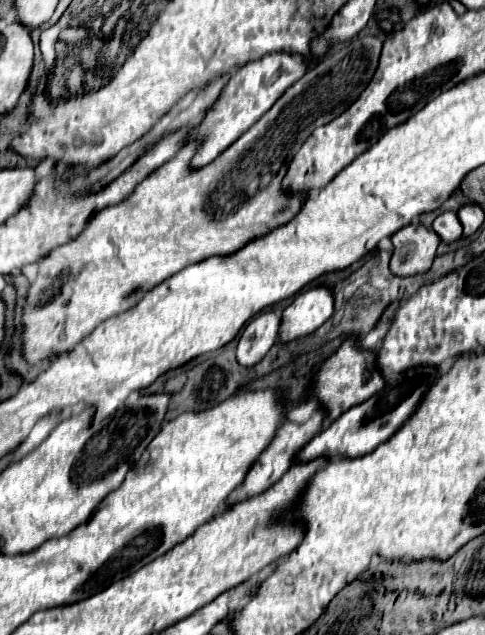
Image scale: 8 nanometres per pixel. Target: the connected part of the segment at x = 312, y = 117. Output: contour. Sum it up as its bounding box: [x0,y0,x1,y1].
[24,35,382,363]

